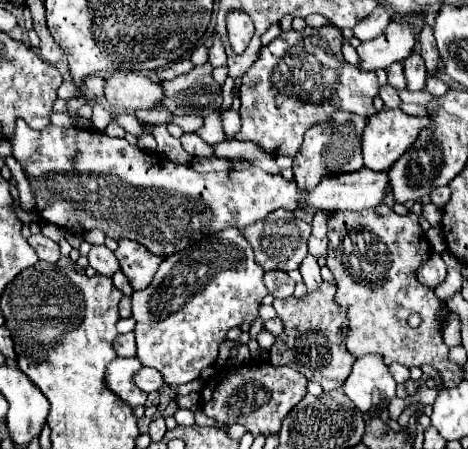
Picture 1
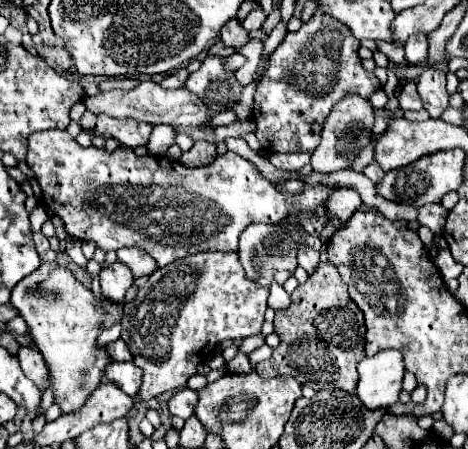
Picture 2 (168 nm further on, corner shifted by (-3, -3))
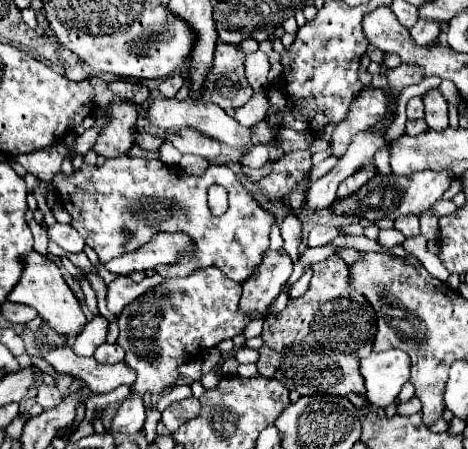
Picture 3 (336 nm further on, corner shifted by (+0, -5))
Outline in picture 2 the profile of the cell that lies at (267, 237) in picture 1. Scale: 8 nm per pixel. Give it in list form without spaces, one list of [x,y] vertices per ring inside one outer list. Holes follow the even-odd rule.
[[[251,223],[239,237],[239,257],[245,267],[245,273],[249,279],[263,283],[269,287],[273,281],[283,285],[297,269],[297,243],[299,245],[315,245],[315,249],[321,247],[319,237],[305,231],[299,225],[291,223],[279,223],[279,225],[263,225],[263,223]]]

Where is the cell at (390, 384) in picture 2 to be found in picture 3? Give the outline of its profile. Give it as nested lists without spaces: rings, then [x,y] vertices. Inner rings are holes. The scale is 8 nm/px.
[[[388,349],[382,353],[372,351],[360,361],[360,373],[366,383],[366,399],[378,407],[388,407],[398,397],[402,385],[410,379],[410,357],[402,349]]]

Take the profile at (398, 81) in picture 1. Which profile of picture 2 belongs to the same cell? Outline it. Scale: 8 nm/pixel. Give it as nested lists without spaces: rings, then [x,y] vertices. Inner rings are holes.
[[[403,81],[397,91],[395,91],[397,99],[399,99],[399,105],[403,111],[421,111],[423,109],[423,103],[421,103],[421,97],[417,93],[417,87],[413,81]]]

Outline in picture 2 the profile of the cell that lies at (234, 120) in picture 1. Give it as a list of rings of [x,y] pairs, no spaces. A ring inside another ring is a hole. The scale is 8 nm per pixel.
[[[229,137],[229,139],[225,139],[225,145],[227,145],[227,151],[233,151],[233,153],[237,153],[249,161],[253,155],[257,155],[255,151],[251,151],[251,147],[245,143],[243,137]]]

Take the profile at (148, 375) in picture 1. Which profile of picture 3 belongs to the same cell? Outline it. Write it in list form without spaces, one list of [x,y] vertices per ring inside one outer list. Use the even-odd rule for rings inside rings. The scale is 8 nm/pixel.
[[[36,337],[36,345],[42,353],[42,359],[48,361],[58,373],[66,373],[78,379],[84,379],[94,393],[108,393],[122,383],[132,385],[136,381],[134,369],[126,363],[118,365],[102,365],[94,361],[94,357],[80,357],[72,351],[70,345],[50,347],[42,337]]]

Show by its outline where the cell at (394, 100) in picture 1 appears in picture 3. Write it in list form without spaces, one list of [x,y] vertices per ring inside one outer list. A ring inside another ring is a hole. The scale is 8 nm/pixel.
[[[408,120],[406,123],[406,134],[417,136],[428,130],[428,125],[425,120]]]

